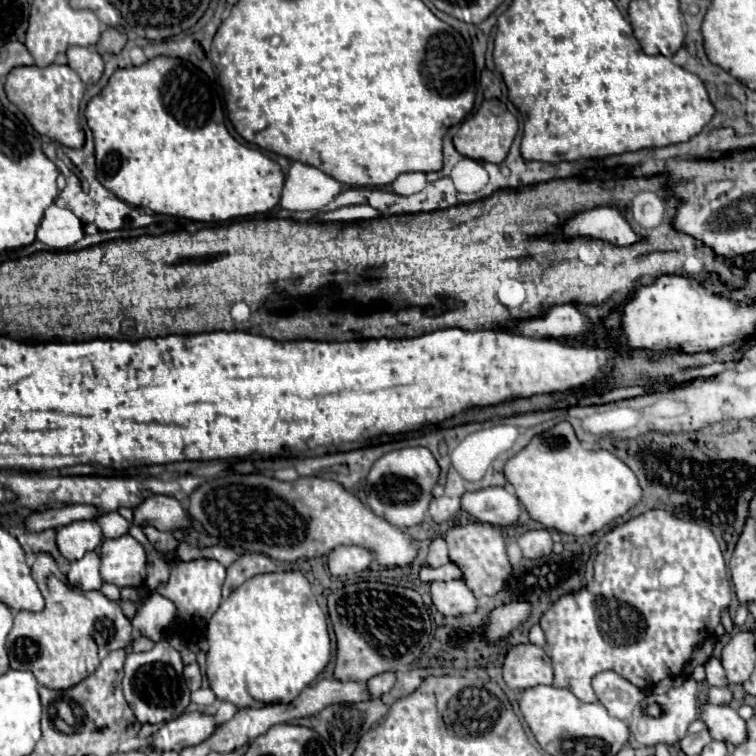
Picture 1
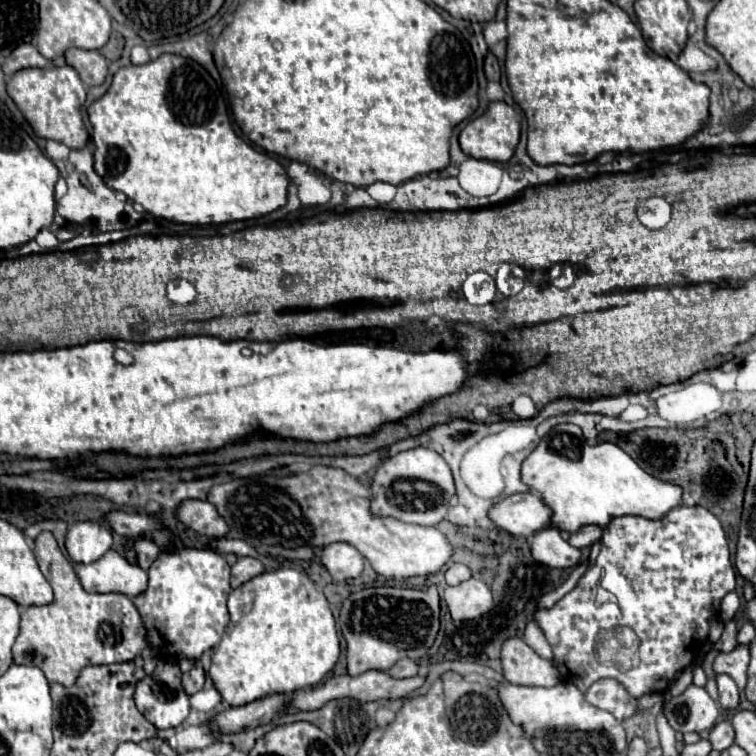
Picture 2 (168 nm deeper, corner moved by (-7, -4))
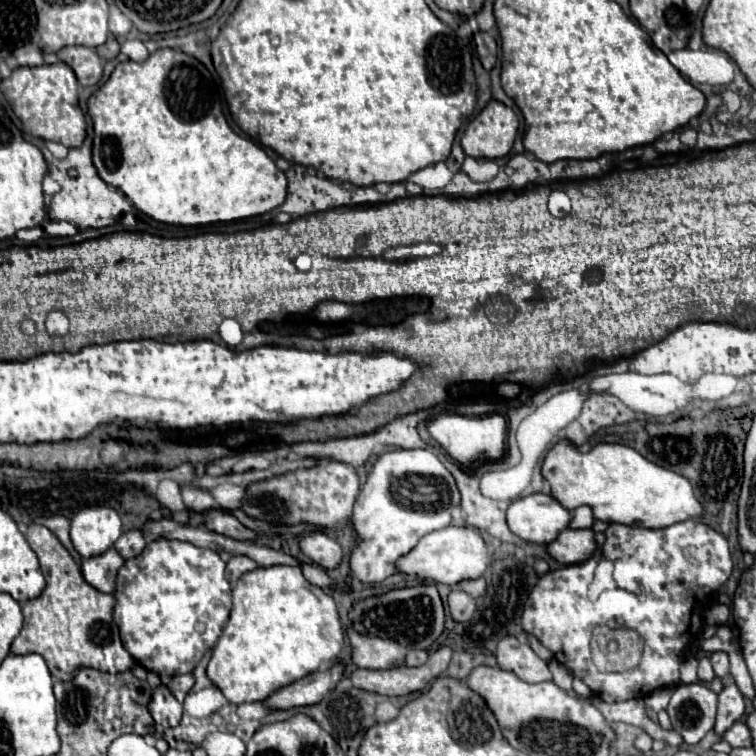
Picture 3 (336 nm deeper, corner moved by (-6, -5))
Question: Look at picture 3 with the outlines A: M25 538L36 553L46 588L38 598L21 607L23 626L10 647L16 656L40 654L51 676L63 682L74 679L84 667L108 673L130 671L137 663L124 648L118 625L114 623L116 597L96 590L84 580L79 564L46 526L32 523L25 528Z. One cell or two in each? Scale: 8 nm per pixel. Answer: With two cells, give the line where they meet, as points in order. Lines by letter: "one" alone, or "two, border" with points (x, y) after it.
A: one

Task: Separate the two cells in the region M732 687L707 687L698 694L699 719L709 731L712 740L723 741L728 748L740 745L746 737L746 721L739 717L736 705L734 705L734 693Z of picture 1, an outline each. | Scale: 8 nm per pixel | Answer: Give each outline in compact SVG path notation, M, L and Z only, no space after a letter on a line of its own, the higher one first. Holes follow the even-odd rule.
M707 687L706 692L708 694L708 700L713 705L728 705L734 704L734 693L730 691L732 687Z
M706 690L698 694L699 719L712 740L723 741L728 748L740 745L746 737L746 721L739 717L736 705L713 705Z

